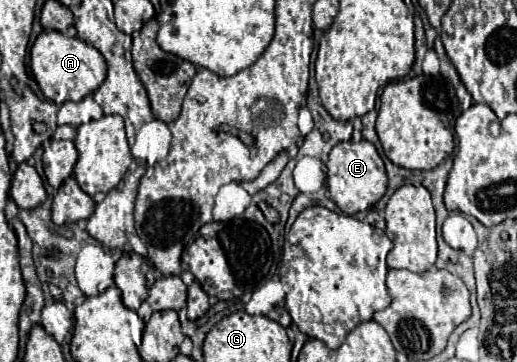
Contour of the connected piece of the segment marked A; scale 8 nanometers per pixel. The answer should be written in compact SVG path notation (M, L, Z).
M42 31L30 49L30 71L46 99L62 105L92 95L106 79L106 61L98 49L60 31Z

